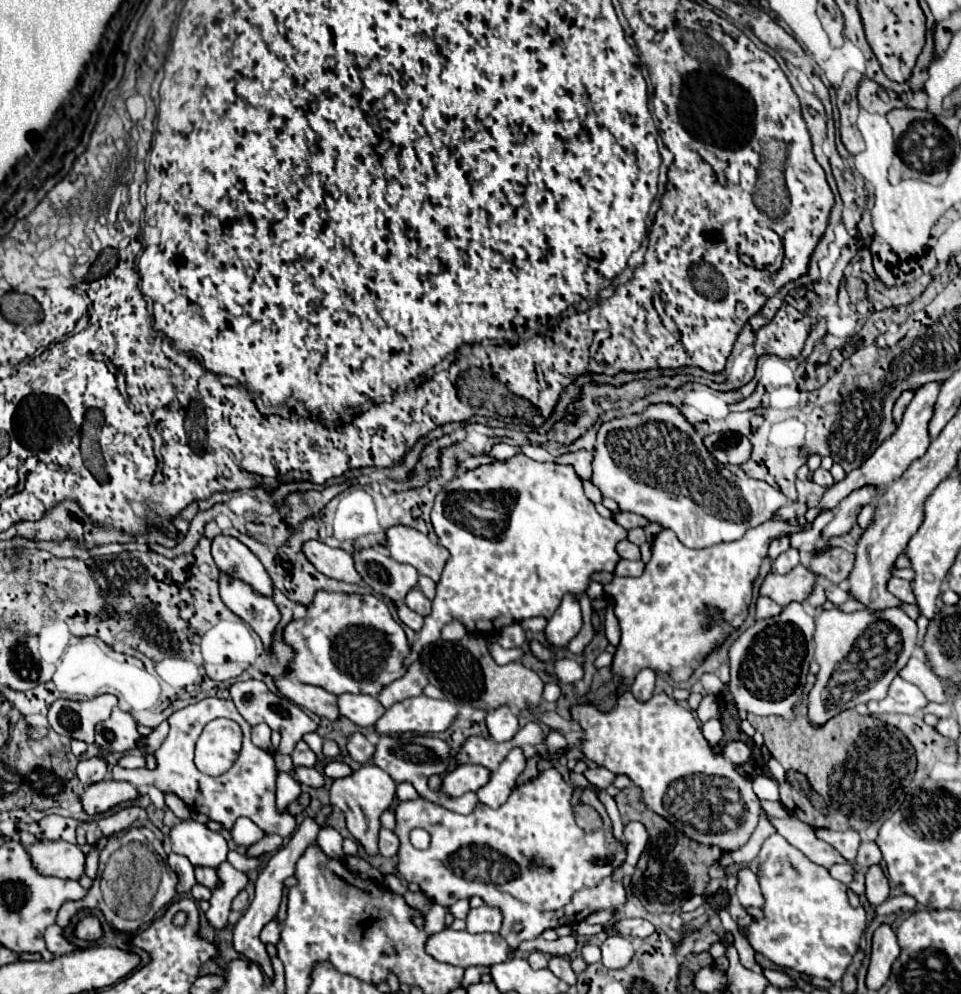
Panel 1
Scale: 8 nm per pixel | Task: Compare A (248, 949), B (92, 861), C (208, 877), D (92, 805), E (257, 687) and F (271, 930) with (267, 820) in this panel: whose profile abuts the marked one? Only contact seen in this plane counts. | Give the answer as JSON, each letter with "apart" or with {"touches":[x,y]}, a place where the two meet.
{"A":{"touches":[293,833]},"B":"apart","C":"apart","D":{"touches":[125,780]},"E":{"touches":[239,711]},"F":"apart"}

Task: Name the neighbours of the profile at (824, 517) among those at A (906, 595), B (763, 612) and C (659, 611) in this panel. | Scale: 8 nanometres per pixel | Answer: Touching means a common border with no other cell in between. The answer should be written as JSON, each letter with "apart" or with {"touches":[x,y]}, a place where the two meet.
{"A":"apart","B":"apart","C":{"touches":[798,530]}}

